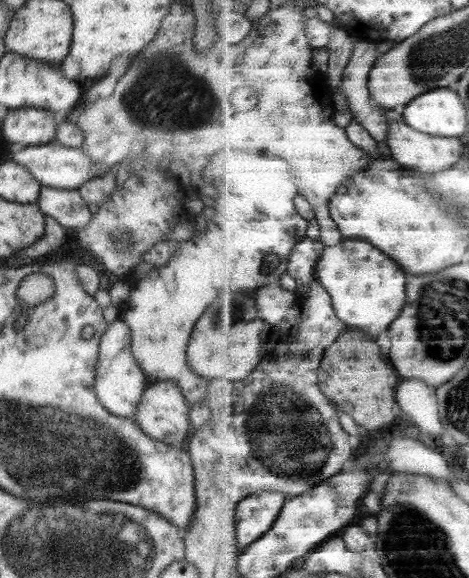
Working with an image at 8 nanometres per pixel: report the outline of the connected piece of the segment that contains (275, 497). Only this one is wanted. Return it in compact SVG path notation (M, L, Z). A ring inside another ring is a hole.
M272 490L245 498L238 505L236 520L240 552L245 553L250 545L272 530L286 501L284 493Z

